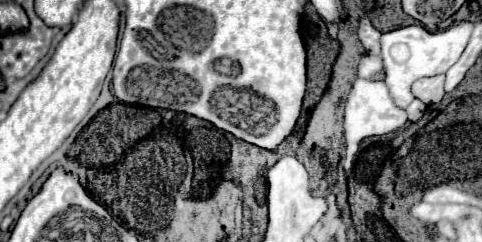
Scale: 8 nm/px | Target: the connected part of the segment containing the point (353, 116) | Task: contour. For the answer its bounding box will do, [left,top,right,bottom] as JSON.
[343,78,407,160]

